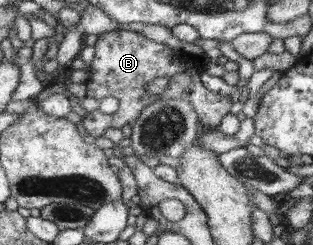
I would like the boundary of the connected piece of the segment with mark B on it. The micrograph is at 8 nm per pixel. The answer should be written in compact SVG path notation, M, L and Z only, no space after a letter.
M116 29L98 35L94 44L95 55L89 69L90 79L85 82L86 96L88 98L108 98L114 96L118 99L119 107L114 114L105 114L101 110L88 112L82 121L82 128L86 134L104 136L108 128L121 129L140 117L147 105L157 101L158 97L152 96L146 89L154 80L169 79L167 88L162 91L161 96L176 97L190 101L194 110L198 113L200 129L212 131L218 128L223 118L230 113L232 99L216 93L202 84L200 75L204 72L204 62L200 57L188 56L172 47L164 46L164 43L149 39L147 35L138 31Z

